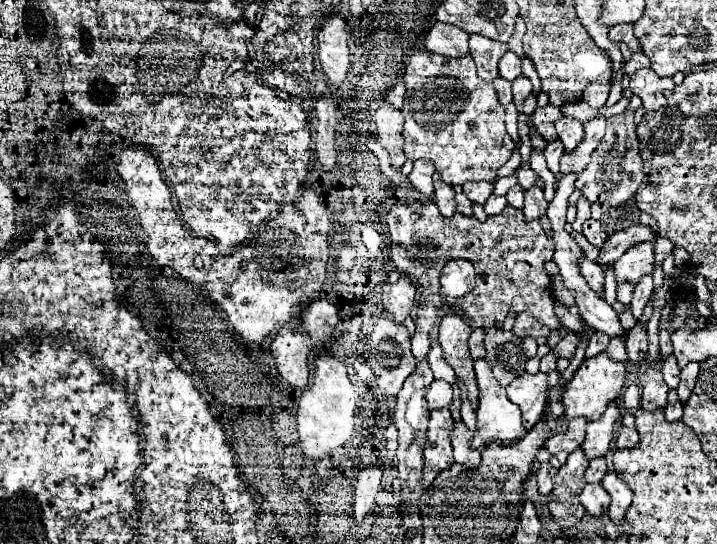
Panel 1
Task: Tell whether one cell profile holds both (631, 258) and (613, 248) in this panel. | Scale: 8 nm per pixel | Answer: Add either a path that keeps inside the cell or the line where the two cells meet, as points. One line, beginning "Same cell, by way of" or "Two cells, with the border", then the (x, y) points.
Two cells, with the border (612, 266), (630, 247), (644, 241), (653, 242)

